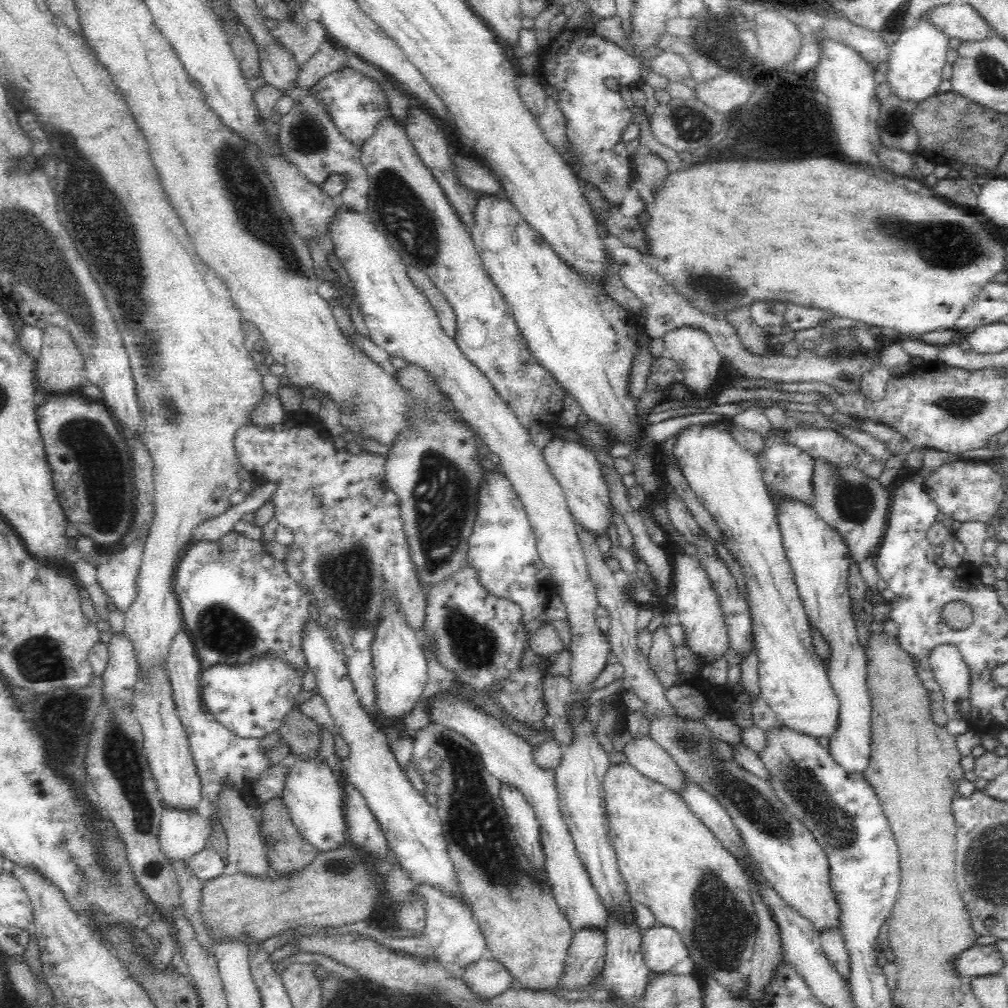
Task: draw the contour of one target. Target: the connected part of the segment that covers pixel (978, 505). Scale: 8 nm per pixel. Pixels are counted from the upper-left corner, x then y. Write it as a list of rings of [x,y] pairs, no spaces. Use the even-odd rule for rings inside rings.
[[[956,461],[940,464],[934,472],[921,478],[924,493],[932,499],[939,512],[959,522],[980,521],[986,524],[1000,522],[1000,503],[1005,496],[1001,475],[987,461]]]

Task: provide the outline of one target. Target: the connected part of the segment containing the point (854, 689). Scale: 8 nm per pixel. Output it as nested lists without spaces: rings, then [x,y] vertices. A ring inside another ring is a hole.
[[[774,500],[778,509],[778,523],[786,555],[792,563],[796,585],[804,601],[804,609],[810,617],[813,628],[820,633],[828,645],[825,663],[831,686],[840,702],[838,724],[832,732],[828,753],[830,757],[848,772],[861,772],[870,764],[872,740],[872,706],[867,688],[867,664],[862,644],[858,642],[854,619],[852,618],[852,599],[848,593],[848,570],[850,570],[850,551],[844,539],[830,528],[818,515],[797,500],[781,502]]]

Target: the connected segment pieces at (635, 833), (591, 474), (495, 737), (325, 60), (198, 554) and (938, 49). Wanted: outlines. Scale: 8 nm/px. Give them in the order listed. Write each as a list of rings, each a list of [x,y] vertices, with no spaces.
[[[618,762],[618,764],[610,764],[608,770],[604,773],[603,778],[604,798],[605,798],[605,814],[608,819],[608,829],[616,859],[618,859],[618,869],[624,877],[624,881],[628,883],[628,893],[632,895],[632,902],[650,907],[650,911],[656,915],[656,925],[664,923],[664,925],[672,926],[684,939],[686,949],[688,949],[689,957],[695,962],[696,967],[706,970],[707,974],[711,971],[722,970],[732,972],[738,970],[742,963],[751,959],[753,955],[753,948],[755,945],[756,929],[757,929],[757,916],[754,912],[753,902],[749,895],[749,886],[743,873],[742,867],[738,865],[736,857],[722,845],[722,842],[711,832],[711,828],[703,824],[699,818],[692,813],[689,806],[683,801],[683,798],[668,789],[664,783],[648,778],[648,775],[640,773],[636,767],[628,762]]]
[[[570,430],[553,432],[553,437],[542,449],[544,462],[548,465],[553,477],[562,486],[567,507],[571,516],[582,523],[586,529],[594,533],[594,538],[609,536],[609,529],[614,526],[614,514],[609,502],[608,485],[600,470],[594,451],[584,444],[580,444],[578,436]]]
[[[459,679],[454,680],[444,690],[438,690],[428,698],[430,719],[448,726],[452,731],[463,734],[476,745],[484,767],[488,769],[502,784],[507,784],[521,792],[530,803],[540,824],[542,849],[546,855],[546,872],[551,886],[553,898],[565,918],[565,922],[573,930],[595,930],[605,934],[608,930],[608,913],[600,904],[597,892],[589,879],[587,870],[579,859],[575,842],[559,809],[554,768],[540,768],[532,759],[533,746],[520,735],[516,735],[503,720],[499,720],[485,708],[475,704],[471,696],[467,696]]]
[[[332,50],[331,54],[321,51],[316,52],[296,73],[291,86],[295,86],[295,88],[312,88],[324,76],[335,72],[340,65],[346,63],[347,57],[348,53],[337,54],[336,50]]]
[[[234,529],[224,534],[218,542],[191,541],[182,554],[182,562],[178,564],[172,589],[178,594],[182,622],[190,631],[202,668],[212,668],[216,664],[244,666],[256,658],[269,656],[277,658],[293,672],[308,672],[302,640],[310,622],[309,599],[288,575],[285,562],[268,554],[260,541],[247,538]]]
[[[922,18],[900,31],[898,40],[891,44],[887,56],[886,78],[891,94],[898,100],[916,103],[934,96],[942,82],[942,69],[946,64],[946,52],[950,48],[948,38]]]

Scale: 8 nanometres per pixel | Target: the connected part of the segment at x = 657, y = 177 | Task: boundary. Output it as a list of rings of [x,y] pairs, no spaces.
[[[634,150],[628,155],[631,168],[629,190],[636,192],[637,198],[646,203],[651,201],[653,188],[672,168],[656,152],[638,152]]]

